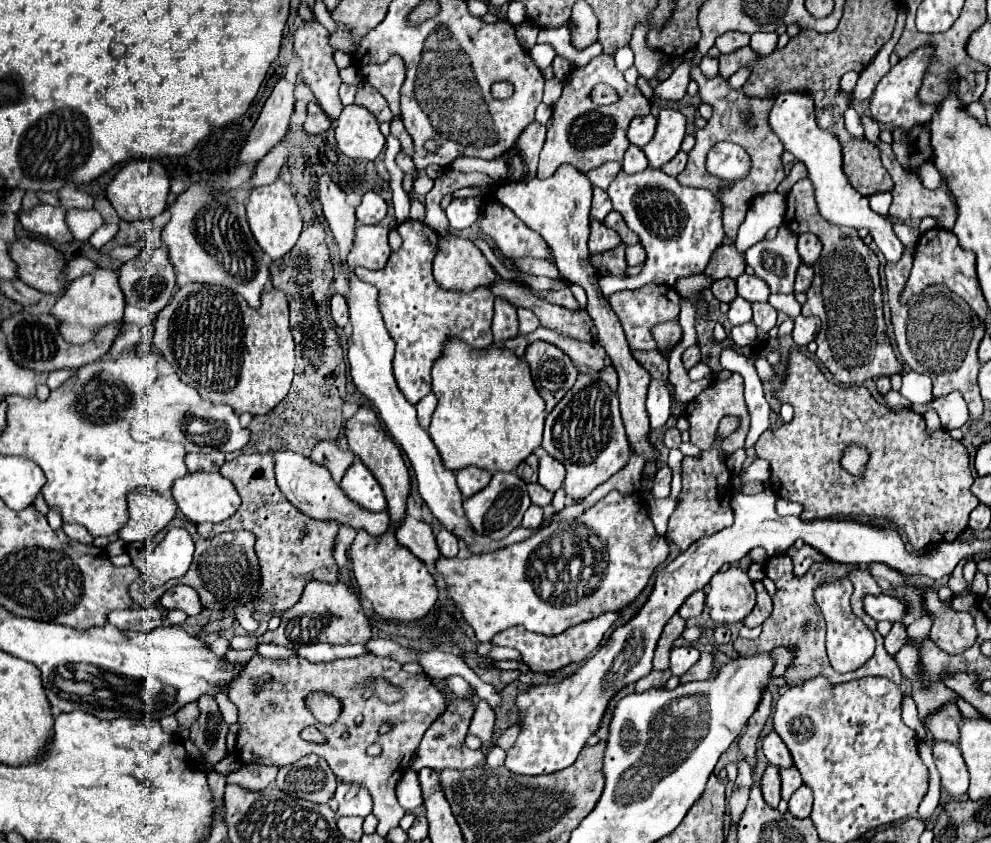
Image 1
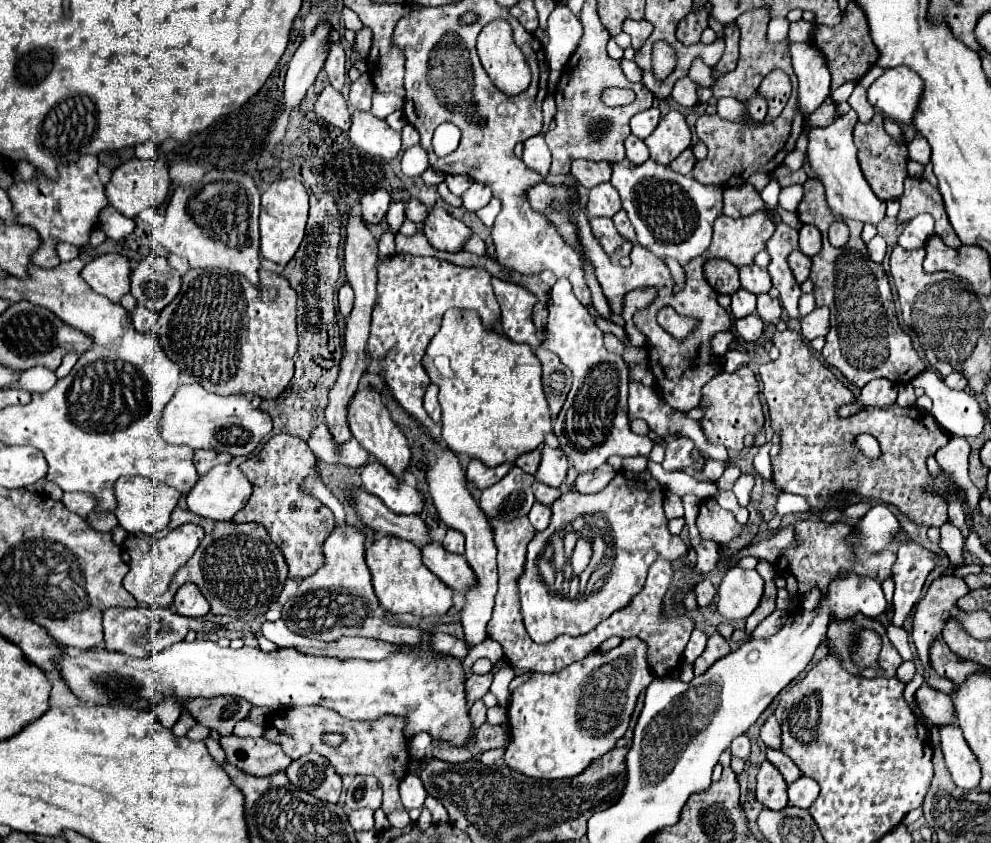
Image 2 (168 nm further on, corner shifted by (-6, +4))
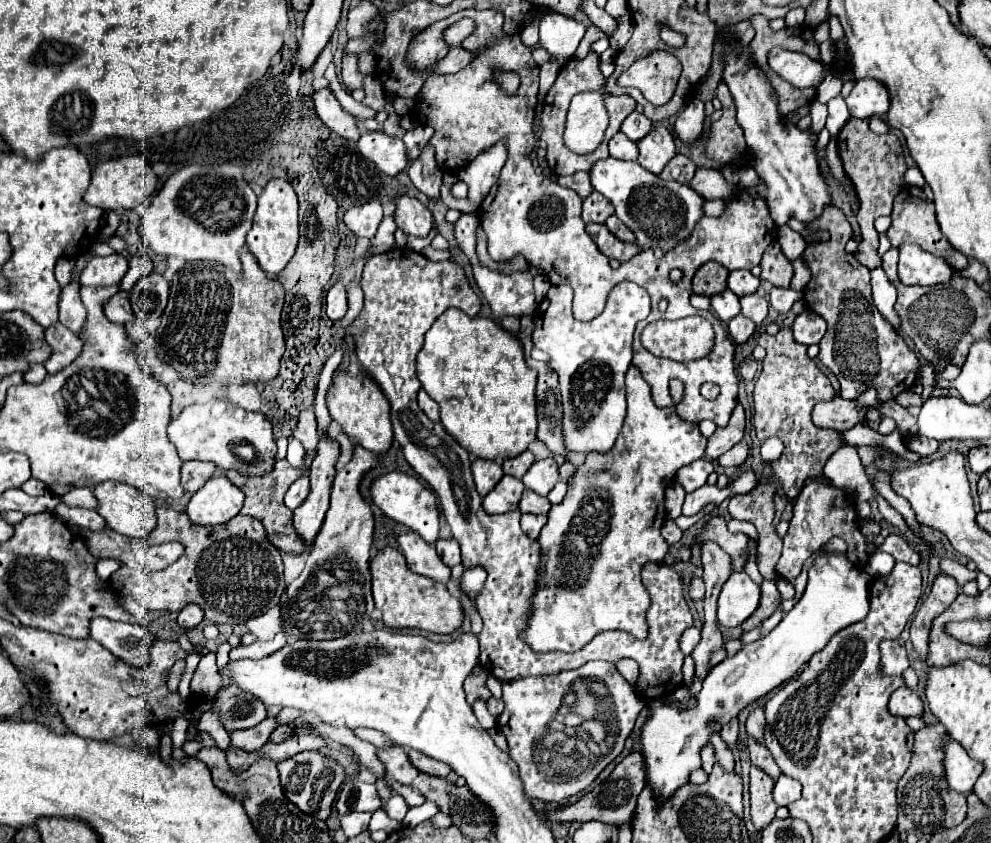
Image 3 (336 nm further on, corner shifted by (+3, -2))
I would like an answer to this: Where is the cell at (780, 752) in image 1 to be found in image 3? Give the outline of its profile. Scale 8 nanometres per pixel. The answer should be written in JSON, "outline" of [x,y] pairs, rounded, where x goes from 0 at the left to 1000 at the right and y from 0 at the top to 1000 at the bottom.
{"outline":[[[761,840],[761,842],[757,842],[757,849],[755,849],[755,854],[753,854],[753,866],[755,866],[755,871],[759,873],[759,875],[769,875],[769,871],[771,871],[771,861],[773,861],[773,856],[771,856],[771,840]]]}

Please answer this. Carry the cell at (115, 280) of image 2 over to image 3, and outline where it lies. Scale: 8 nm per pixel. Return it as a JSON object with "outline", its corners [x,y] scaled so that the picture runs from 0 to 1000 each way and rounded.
{"outline":[[[121,301],[113,304],[99,304],[93,306],[87,318],[81,323],[83,339],[113,339],[123,332],[129,320],[129,308]]]}

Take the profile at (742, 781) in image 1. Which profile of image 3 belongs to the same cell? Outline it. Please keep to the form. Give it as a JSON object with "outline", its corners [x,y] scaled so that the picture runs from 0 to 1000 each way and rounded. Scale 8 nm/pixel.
{"outline":[[[739,852],[733,861],[729,861],[727,871],[729,871],[729,878],[731,878],[735,885],[739,885],[739,883],[745,878],[745,854]]]}

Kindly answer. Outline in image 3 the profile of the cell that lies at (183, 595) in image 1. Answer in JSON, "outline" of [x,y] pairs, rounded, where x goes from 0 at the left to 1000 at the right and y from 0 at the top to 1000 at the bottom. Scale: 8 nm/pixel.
{"outline":[[[188,716],[188,719],[184,721],[184,726],[180,728],[180,740],[182,740],[182,745],[192,747],[192,745],[200,743],[200,740],[204,738],[204,733],[206,733],[206,726],[204,726],[202,719],[198,719],[198,716]]]}

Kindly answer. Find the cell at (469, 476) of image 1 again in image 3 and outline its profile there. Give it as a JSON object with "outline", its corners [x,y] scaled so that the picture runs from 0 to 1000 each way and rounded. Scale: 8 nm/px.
{"outline":[[[486,543],[476,548],[476,562],[478,562],[478,572],[480,572],[484,588],[490,588],[503,574],[503,569],[509,565],[507,553],[503,548],[486,546]]]}

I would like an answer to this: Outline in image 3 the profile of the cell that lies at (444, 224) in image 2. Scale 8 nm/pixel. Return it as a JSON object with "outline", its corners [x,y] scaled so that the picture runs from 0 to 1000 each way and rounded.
{"outline":[[[410,230],[400,233],[398,240],[400,240],[398,261],[410,275],[410,280],[430,282],[436,273],[436,251],[424,237],[414,235]]]}

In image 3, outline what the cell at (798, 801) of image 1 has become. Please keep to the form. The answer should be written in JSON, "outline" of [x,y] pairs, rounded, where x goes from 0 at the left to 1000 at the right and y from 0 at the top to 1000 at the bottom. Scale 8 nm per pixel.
{"outline":[[[787,918],[783,930],[781,930],[781,942],[779,944],[781,944],[781,951],[785,956],[795,956],[795,954],[799,954],[801,949],[807,947],[807,937],[809,937],[809,932],[807,932],[805,925],[801,925],[793,918]]]}

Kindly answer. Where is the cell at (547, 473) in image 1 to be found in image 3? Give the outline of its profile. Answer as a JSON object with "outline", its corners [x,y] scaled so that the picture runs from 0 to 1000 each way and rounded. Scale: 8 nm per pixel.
{"outline":[[[559,543],[551,546],[541,546],[535,558],[527,567],[529,577],[539,581],[545,588],[553,588],[553,584],[561,577],[563,572],[563,550]]]}

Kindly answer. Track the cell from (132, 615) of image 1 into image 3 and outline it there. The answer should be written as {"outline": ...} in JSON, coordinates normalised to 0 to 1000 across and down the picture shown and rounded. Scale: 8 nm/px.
{"outline":[[[95,733],[91,738],[91,757],[109,769],[115,778],[123,781],[131,790],[143,790],[149,785],[149,769],[153,754],[141,740],[125,740],[107,733]]]}

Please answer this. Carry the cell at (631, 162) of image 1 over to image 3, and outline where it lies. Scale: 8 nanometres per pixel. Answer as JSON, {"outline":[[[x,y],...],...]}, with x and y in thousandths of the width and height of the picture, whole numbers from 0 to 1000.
{"outline":[[[624,157],[620,159],[620,164],[616,166],[616,185],[624,187],[624,190],[642,190],[644,187],[644,173],[642,168],[634,166],[632,159]]]}

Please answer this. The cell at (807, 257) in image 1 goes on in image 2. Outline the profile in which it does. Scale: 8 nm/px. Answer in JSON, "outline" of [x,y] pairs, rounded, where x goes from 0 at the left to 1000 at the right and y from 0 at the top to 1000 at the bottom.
{"outline":[[[808,268],[806,273],[806,297],[812,304],[822,304],[822,299],[826,299],[828,294],[828,278],[822,268]]]}

